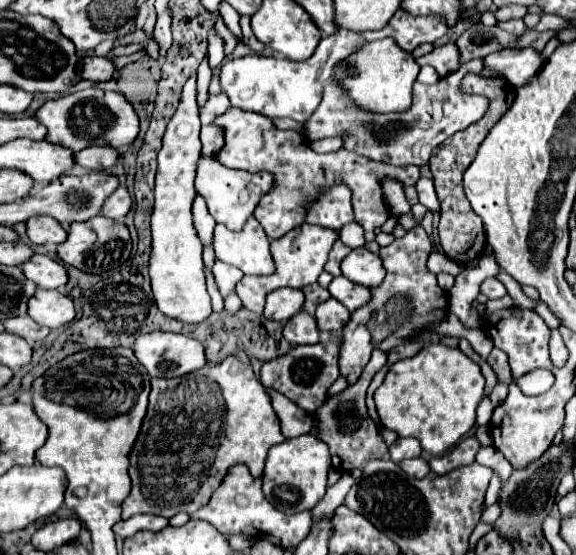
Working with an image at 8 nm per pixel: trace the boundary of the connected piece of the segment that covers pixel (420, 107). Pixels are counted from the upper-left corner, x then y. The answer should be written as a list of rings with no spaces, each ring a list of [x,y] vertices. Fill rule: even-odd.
[[[453,73],[439,79],[435,85],[415,83],[413,87],[413,105],[405,113],[387,113],[387,115],[369,115],[349,109],[349,101],[341,97],[337,83],[329,83],[323,93],[323,101],[305,123],[305,133],[311,141],[323,137],[345,137],[345,149],[357,151],[373,161],[383,161],[389,165],[425,165],[437,145],[449,139],[453,133],[467,129],[473,121],[479,121],[487,109],[487,99],[461,91],[461,79],[465,73]]]

